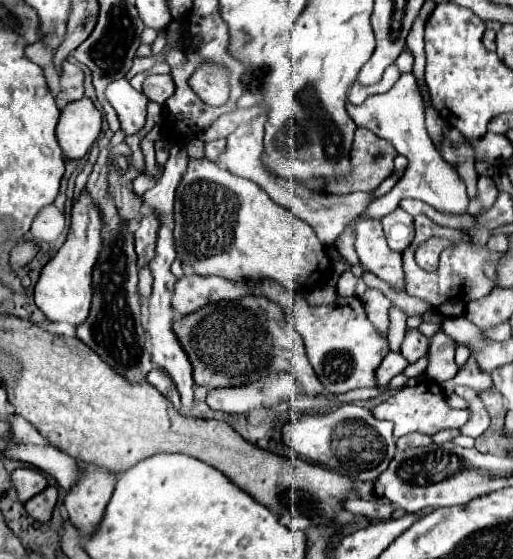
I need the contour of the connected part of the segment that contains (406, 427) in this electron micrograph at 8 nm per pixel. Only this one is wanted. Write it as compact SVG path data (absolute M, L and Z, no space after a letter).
M420 380L414 388L402 388L398 392L394 392L388 400L372 406L370 410L378 420L394 422L394 438L406 436L410 432L420 432L420 434L434 436L440 430L460 428L460 426L464 426L468 422L468 410L450 408L446 404L444 392L440 390L440 384L436 384L432 380Z

